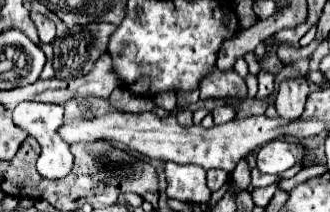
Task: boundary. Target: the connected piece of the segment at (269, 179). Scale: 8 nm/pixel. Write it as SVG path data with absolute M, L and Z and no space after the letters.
M257 167L251 169L251 185L253 185L253 187L265 187L265 185L269 185L269 183L273 183L273 181L277 181L275 175L265 175L265 173L261 173Z

